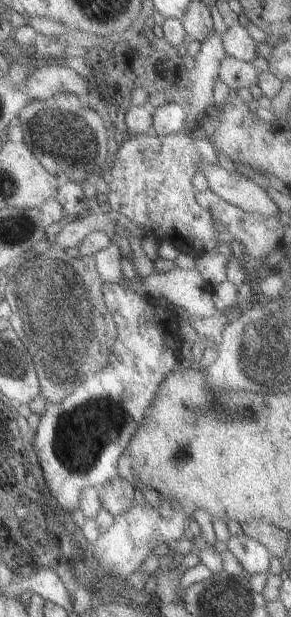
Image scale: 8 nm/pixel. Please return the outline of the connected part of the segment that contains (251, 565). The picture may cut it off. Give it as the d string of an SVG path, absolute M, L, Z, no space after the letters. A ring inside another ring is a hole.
M237 534L237 536L229 536L226 545L228 551L241 564L242 570L250 575L266 573L271 558L260 541L246 537L244 534Z

